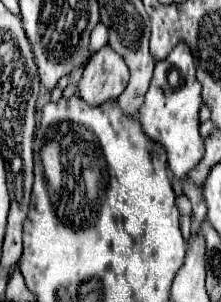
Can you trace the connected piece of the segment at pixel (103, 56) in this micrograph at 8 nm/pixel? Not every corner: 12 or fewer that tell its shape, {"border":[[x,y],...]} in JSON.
{"border":[[110,47],[86,65],[80,95],[100,105],[128,85],[128,67]]}

